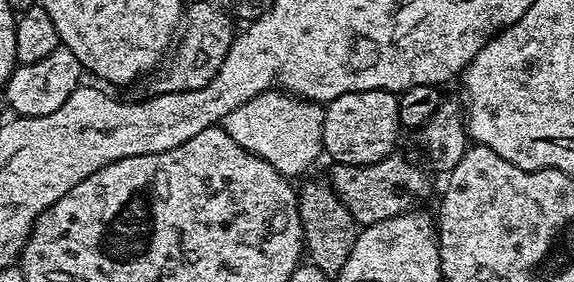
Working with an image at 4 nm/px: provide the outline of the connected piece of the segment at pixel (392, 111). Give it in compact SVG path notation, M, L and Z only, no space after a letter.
M384 89L374 91L354 91L346 95L338 95L338 99L327 102L324 110L324 139L323 152L332 156L338 165L373 165L389 156L397 148L396 136L402 133L402 126L398 119L399 96L387 93Z

